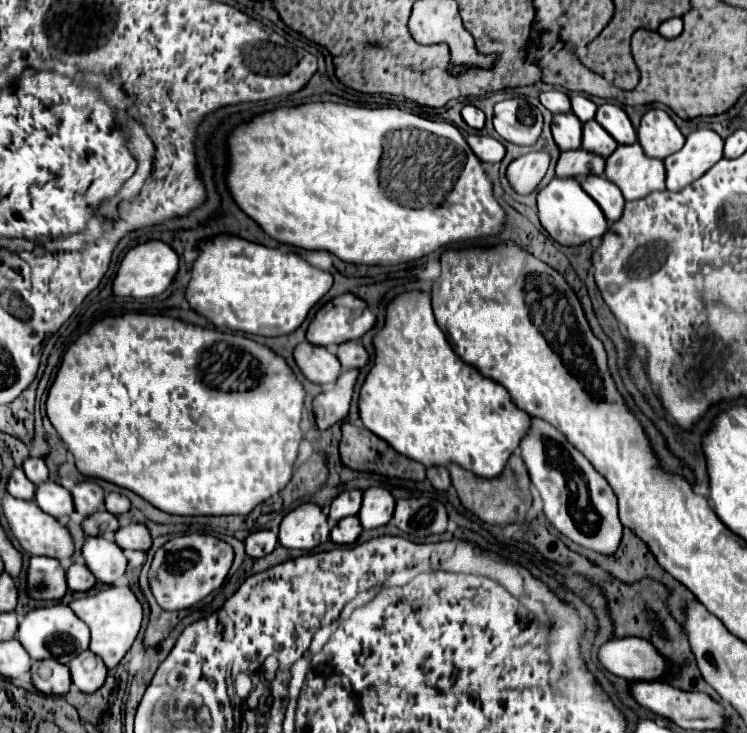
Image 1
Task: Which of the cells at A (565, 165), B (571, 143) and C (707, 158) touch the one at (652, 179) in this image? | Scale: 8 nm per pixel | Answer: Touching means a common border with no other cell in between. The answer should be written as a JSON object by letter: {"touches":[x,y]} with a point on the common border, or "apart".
{"A":{"touches":[604,166]},"B":"apart","C":{"touches":[665,174]}}

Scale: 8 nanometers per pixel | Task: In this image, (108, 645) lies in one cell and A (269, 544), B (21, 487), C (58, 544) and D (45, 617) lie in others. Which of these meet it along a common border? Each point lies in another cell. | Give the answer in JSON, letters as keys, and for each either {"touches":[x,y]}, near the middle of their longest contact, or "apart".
{"A":"apart","B":"apart","C":"apart","D":{"touches":[82,621]}}

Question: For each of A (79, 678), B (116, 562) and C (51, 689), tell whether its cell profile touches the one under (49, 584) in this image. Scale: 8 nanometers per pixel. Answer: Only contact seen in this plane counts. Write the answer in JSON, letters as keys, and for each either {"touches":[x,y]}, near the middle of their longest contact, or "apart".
{"A":"apart","B":"apart","C":"apart"}

